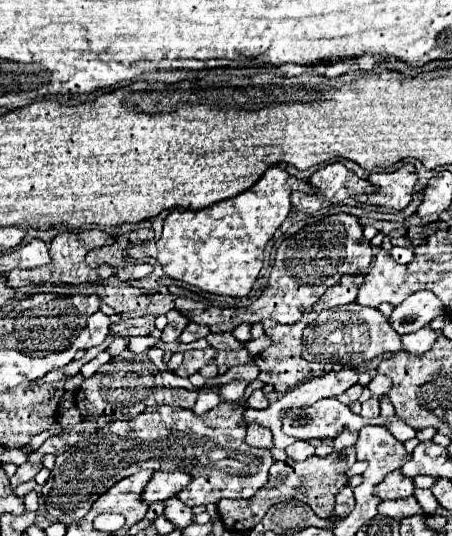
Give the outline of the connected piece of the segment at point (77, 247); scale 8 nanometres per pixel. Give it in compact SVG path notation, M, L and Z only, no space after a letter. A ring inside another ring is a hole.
M88 229L88 231L64 231L60 233L52 243L50 243L50 265L46 267L38 267L38 269L14 269L12 275L8 275L6 285L12 289L24 287L24 285L32 285L32 283L68 283L68 285L80 285L80 283L94 283L96 273L94 269L88 267L88 263L84 261L86 253L96 249L96 247L104 247L104 245L112 245L114 239L112 235L108 235L106 231L100 229Z

